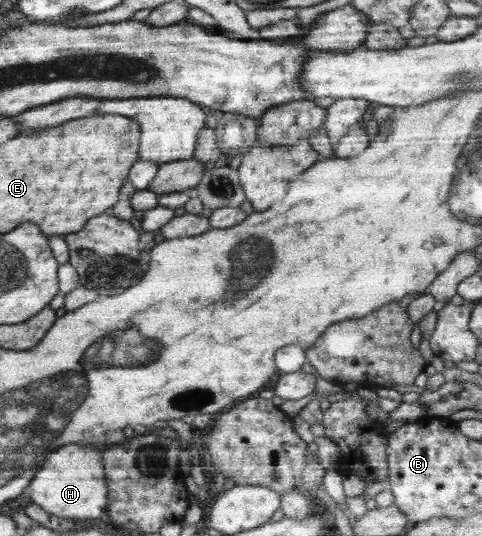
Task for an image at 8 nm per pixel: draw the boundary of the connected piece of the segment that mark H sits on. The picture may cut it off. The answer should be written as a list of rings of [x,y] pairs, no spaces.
[[[64,445],[48,455],[46,465],[34,475],[30,485],[30,501],[48,513],[72,519],[96,519],[107,509],[108,488],[102,457],[90,445]]]

